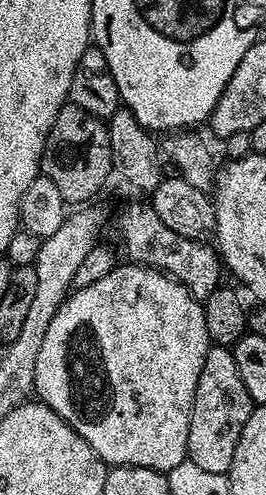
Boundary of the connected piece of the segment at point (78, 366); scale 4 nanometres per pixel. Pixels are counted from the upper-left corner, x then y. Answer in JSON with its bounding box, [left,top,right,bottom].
[33,262,212,472]

